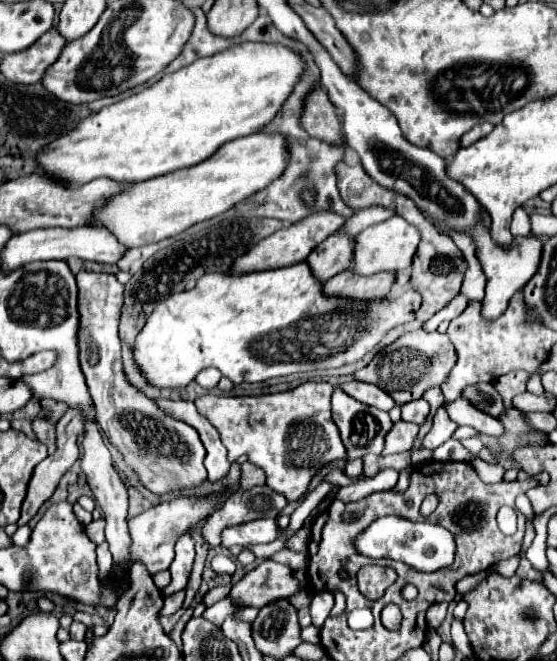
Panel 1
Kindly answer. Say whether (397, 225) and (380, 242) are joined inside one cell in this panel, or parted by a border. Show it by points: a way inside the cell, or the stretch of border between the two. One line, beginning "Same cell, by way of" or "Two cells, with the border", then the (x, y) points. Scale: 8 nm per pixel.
Same cell, by way of (388, 232)

